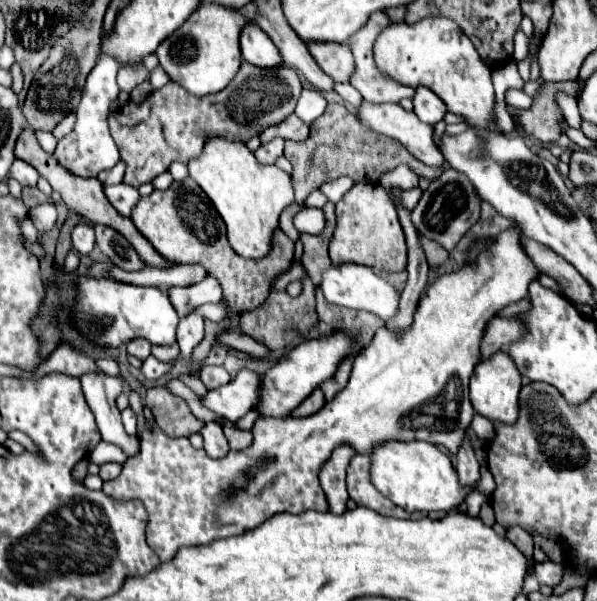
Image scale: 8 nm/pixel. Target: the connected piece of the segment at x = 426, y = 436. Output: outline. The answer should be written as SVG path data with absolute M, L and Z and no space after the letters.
M510 227L506 231L502 231L500 235L496 235L490 245L486 247L486 251L482 251L482 255L478 255L478 259L474 263L466 263L462 269L454 271L454 273L448 273L448 275L442 275L438 277L428 289L426 293L422 295L420 303L418 303L418 309L414 313L414 325L410 331L404 331L404 333L392 333L390 329L378 329L374 339L364 345L364 351L354 359L354 365L352 365L352 375L350 375L350 381L348 385L332 399L328 401L316 415L310 415L310 417L284 417L284 419L276 419L276 417L258 417L258 421L254 423L252 427L252 433L254 433L254 441L248 449L242 449L242 451L230 451L226 457L222 459L212 459L206 455L204 449L194 449L190 445L190 441L186 437L178 437L178 439L172 439L168 437L166 433L162 433L158 427L154 431L148 431L144 429L144 435L140 439L140 453L132 459L126 459L124 463L124 469L122 473L112 479L112 481L106 481L104 483L104 493L108 497L114 497L114 499L138 499L144 503L146 511L148 511L148 527L146 527L146 539L148 539L148 545L154 549L154 553L160 557L160 561L170 561L174 559L174 555L178 553L180 547L194 547L194 545L208 545L216 539L226 539L226 537L234 537L234 535L242 535L258 525L262 525L266 519L270 519L272 515L276 513L302 513L302 511L328 511L328 503L326 503L326 495L320 487L320 481L318 481L318 469L320 465L326 461L326 457L330 457L332 449L346 443L350 447L356 449L356 453L370 453L374 445L378 443L384 443L384 441L428 441L432 445L444 445L452 455L458 453L458 447L462 443L462 437L464 437L464 431L468 429L472 417L474 417L474 409L472 409L472 403L468 399L468 379L474 371L474 367L482 361L482 355L480 355L480 341L482 341L482 335L484 335L484 329L488 325L490 319L494 319L500 309L504 309L506 305L510 303L518 303L520 299L528 297L528 285L532 281L536 281L540 277L540 271L538 267L534 267L532 259L528 257L528 253L524 251L522 247L522 229L520 227Z

